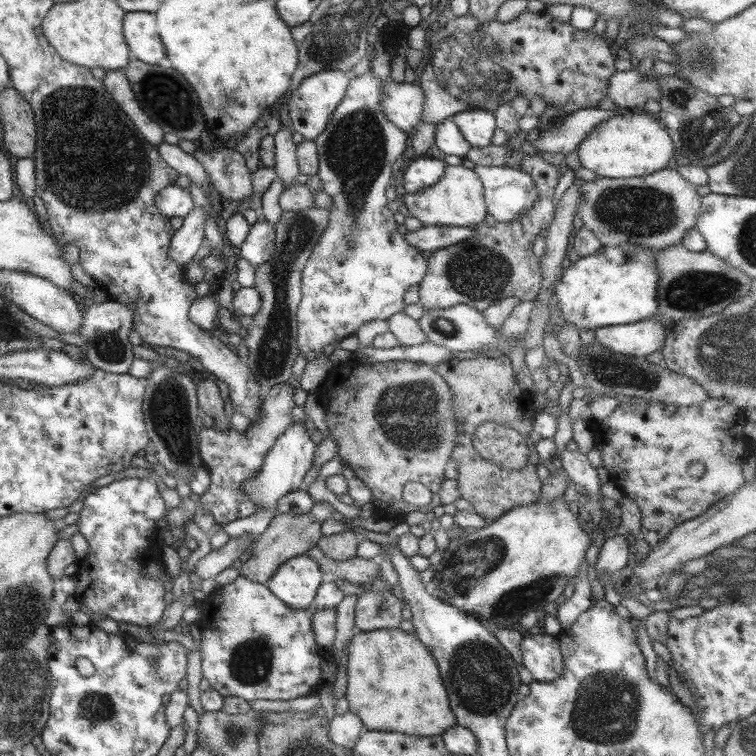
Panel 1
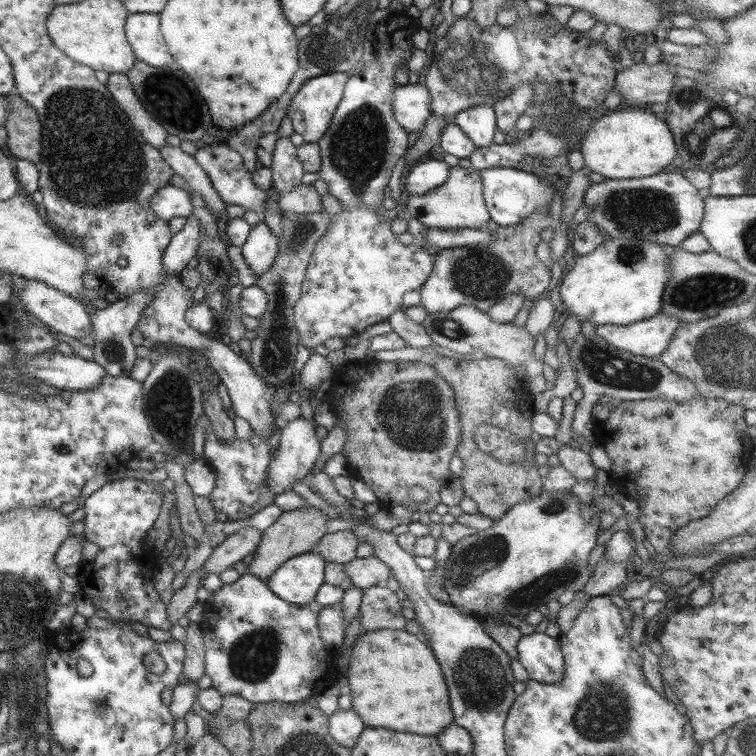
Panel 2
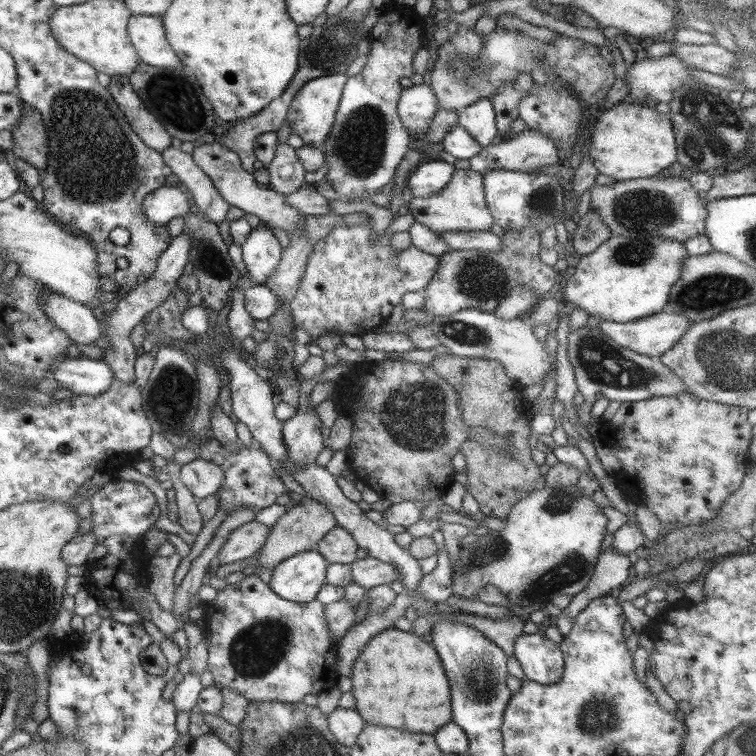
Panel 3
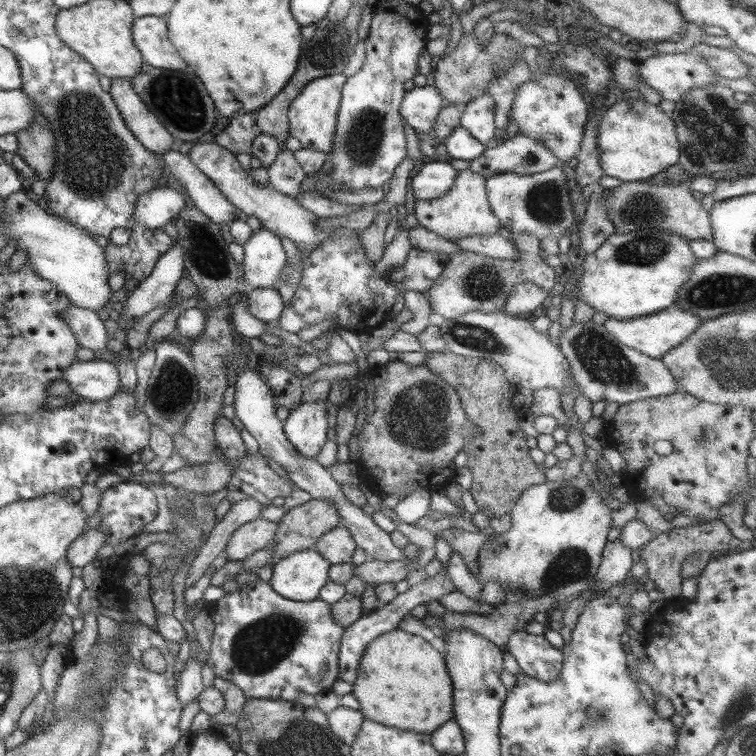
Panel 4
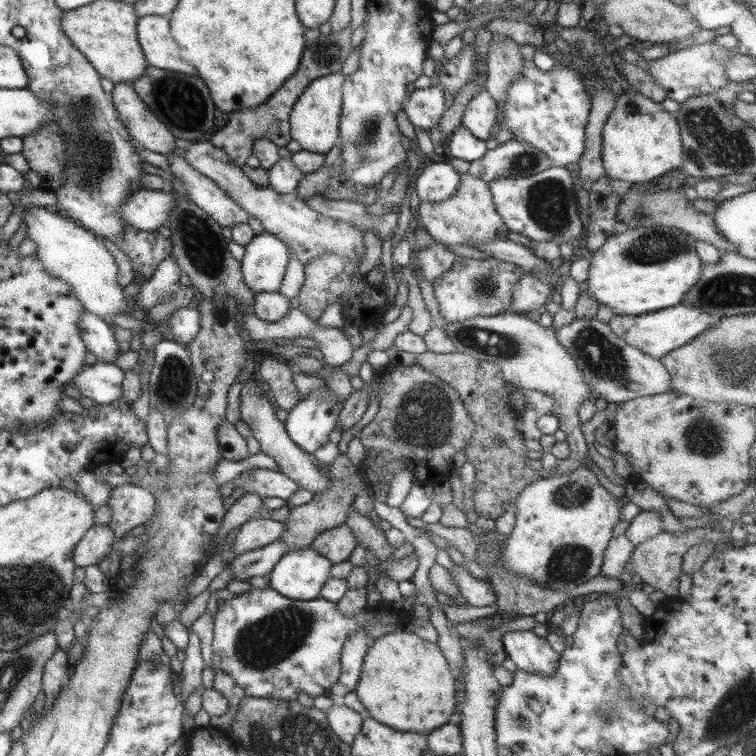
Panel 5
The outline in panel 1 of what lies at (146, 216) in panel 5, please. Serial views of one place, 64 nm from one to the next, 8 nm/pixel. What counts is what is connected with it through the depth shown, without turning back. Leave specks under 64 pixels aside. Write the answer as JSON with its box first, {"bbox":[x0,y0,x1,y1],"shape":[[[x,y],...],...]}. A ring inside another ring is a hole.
{"bbox":[154,184,193,218],"shape":[[[173,184],[162,188],[154,198],[157,210],[167,218],[185,218],[193,208],[188,188]]]}

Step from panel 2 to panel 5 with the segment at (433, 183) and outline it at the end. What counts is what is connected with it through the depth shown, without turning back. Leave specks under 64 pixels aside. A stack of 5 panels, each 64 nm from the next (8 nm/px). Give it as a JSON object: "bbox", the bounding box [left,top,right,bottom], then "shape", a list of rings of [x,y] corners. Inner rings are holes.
{"bbox":[415,162,459,202],"shape":[[[445,162],[430,163],[415,179],[415,194],[423,202],[439,202],[449,198],[457,188],[459,174]]]}

